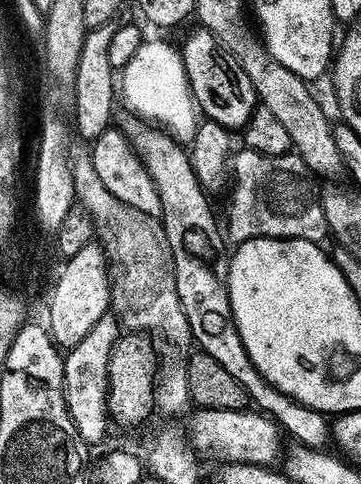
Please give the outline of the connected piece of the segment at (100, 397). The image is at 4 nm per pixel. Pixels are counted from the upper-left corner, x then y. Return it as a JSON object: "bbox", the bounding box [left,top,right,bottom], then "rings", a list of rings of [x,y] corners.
{"bbox":[64,315,122,447],"rings":[[[106,315],[90,327],[86,339],[67,350],[64,357],[64,402],[70,411],[70,419],[84,440],[85,446],[92,447],[104,437],[110,424],[108,411],[108,361],[112,349],[122,336],[122,326],[115,316]]]}

